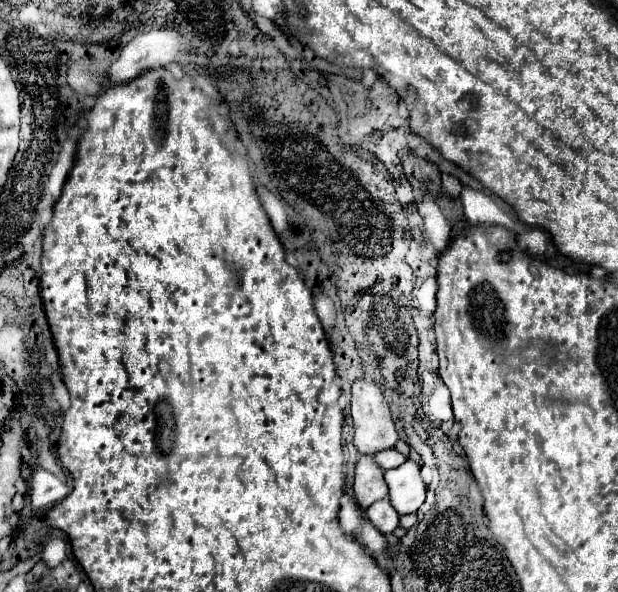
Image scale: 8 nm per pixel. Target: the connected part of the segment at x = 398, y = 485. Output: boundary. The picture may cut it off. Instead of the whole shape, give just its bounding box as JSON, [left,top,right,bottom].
[384,459,426,515]

